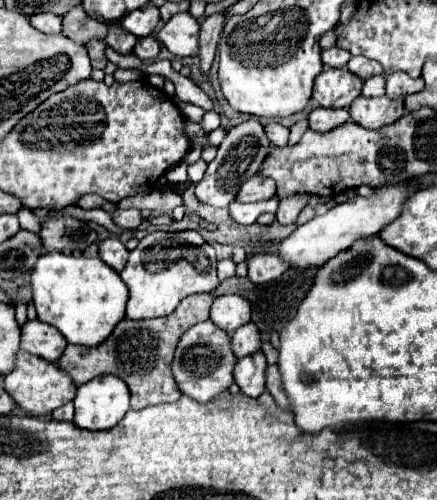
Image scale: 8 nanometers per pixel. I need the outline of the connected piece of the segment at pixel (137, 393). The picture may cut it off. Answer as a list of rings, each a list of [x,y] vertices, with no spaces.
[[[196,293],[182,299],[182,303],[166,317],[142,319],[142,321],[122,319],[112,331],[112,335],[96,347],[68,345],[62,357],[58,359],[58,367],[70,375],[74,385],[82,385],[96,375],[106,375],[106,373],[118,375],[120,379],[126,381],[130,389],[132,409],[144,409],[158,403],[172,403],[182,395],[170,371],[176,343],[182,337],[182,333],[186,333],[192,325],[208,319],[212,301],[214,301],[212,293]]]

